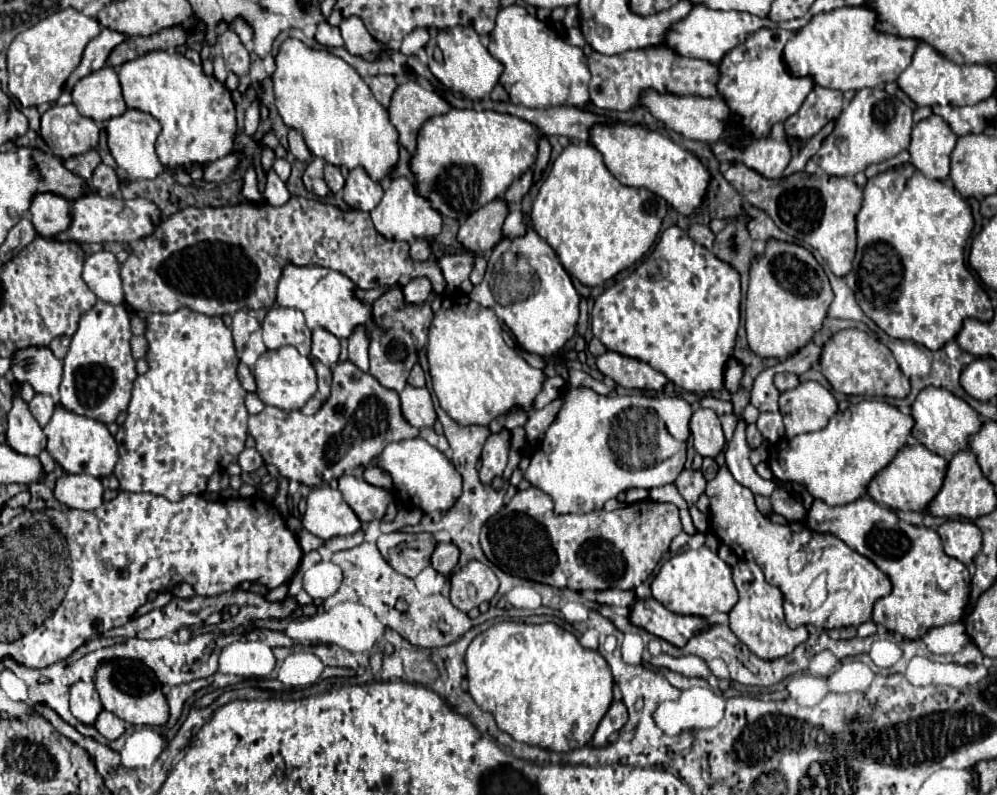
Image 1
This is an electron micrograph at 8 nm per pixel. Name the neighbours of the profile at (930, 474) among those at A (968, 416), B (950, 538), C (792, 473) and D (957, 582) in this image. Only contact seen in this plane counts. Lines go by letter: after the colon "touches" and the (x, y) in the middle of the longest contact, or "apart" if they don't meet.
A: touches (931, 451)
B: apart
C: touches (885, 466)
D: touches (880, 503)

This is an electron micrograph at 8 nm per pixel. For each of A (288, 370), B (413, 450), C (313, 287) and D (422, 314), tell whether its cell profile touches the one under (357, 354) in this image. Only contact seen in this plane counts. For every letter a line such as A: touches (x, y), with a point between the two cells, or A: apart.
A: apart
B: apart
C: touches (355, 330)
D: touches (368, 350)

